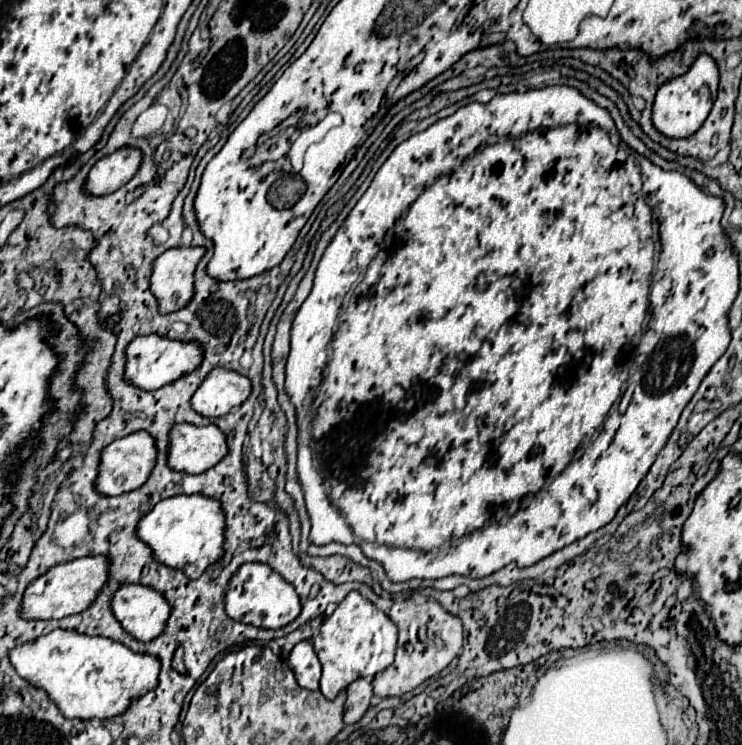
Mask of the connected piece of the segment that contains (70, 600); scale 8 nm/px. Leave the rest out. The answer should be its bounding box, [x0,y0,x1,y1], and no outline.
[21,555,107,619]

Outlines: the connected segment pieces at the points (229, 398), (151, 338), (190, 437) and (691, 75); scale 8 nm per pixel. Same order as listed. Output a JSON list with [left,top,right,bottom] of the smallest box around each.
[[191,369,251,417],[125,335,203,391],[169,423,227,473],[653,55,719,139]]

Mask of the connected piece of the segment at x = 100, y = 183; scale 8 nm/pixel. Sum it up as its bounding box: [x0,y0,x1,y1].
[85,147,143,195]

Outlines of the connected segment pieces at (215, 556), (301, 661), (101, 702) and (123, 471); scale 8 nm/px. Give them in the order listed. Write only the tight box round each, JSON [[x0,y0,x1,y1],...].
[[137,495,225,579],[289,641,321,691],[9,629,161,719],[97,431,157,495]]

